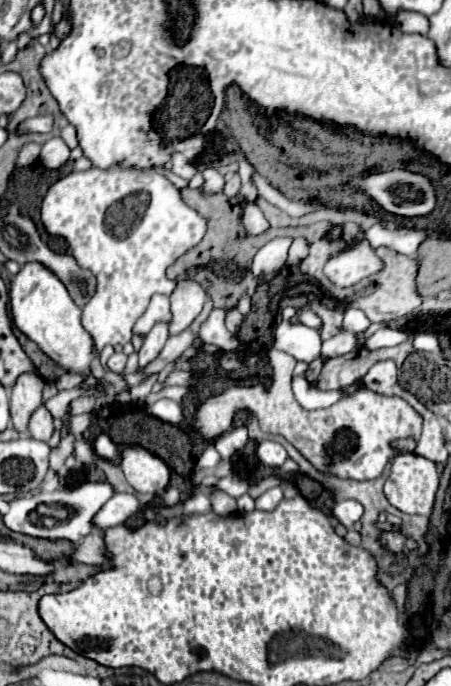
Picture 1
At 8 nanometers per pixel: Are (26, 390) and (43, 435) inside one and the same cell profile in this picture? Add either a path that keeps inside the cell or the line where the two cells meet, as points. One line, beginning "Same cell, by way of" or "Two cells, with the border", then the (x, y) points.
Two cells, with the border (27, 435), (27, 424), (32, 413), (43, 404)

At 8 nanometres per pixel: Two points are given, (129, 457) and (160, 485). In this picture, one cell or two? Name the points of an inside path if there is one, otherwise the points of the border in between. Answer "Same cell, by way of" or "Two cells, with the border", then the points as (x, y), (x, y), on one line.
Same cell, by way of (148, 474)

